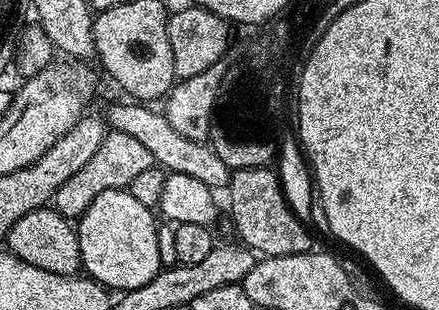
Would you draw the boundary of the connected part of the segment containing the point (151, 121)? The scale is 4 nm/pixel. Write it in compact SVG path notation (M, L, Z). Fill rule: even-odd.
M127 102L115 106L115 122L110 125L112 131L129 134L135 137L150 151L152 159L166 171L187 174L189 177L198 178L201 182L213 190L224 189L229 180L231 170L225 166L225 162L214 149L206 143L185 138L178 134L177 130L170 126L164 113L149 109L148 105L139 102Z

